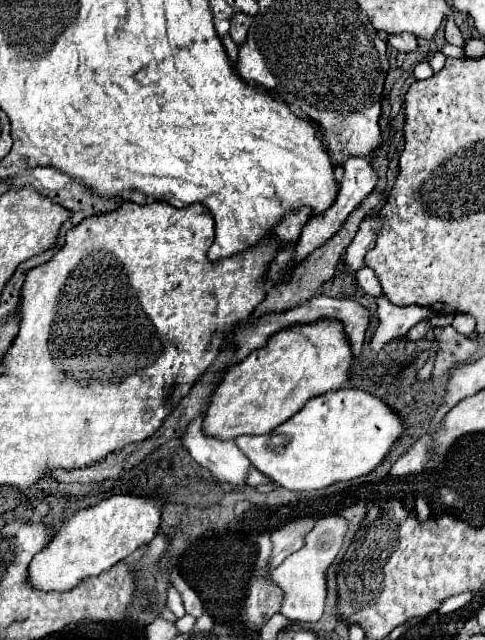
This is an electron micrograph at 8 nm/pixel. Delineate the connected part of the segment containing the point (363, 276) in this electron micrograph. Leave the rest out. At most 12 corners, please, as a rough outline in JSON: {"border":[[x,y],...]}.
{"border":[[369,267],[357,271],[357,283],[373,297],[381,295],[377,277]]}

